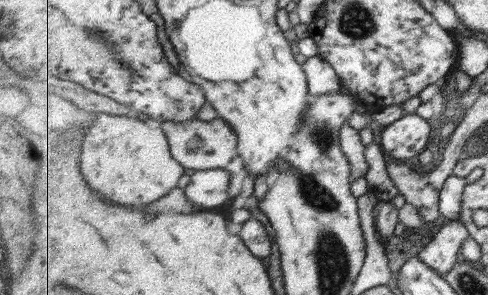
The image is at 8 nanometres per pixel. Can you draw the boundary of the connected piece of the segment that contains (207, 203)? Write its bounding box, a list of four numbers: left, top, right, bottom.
[184,169,232,209]

